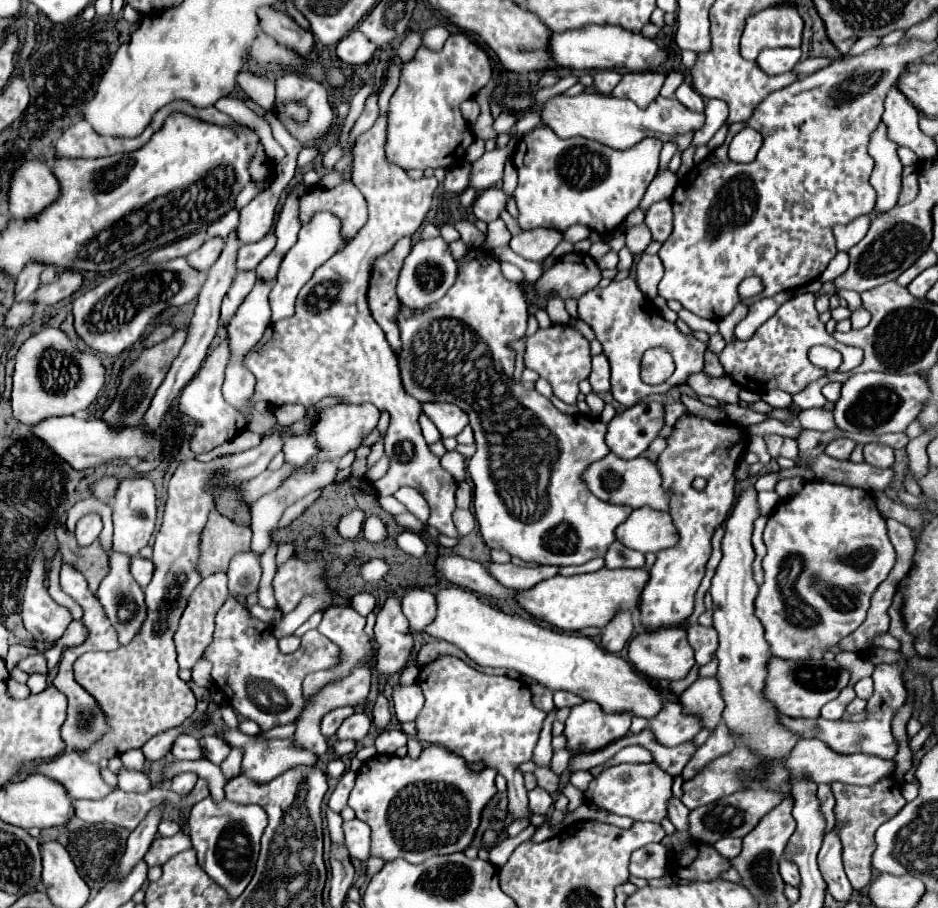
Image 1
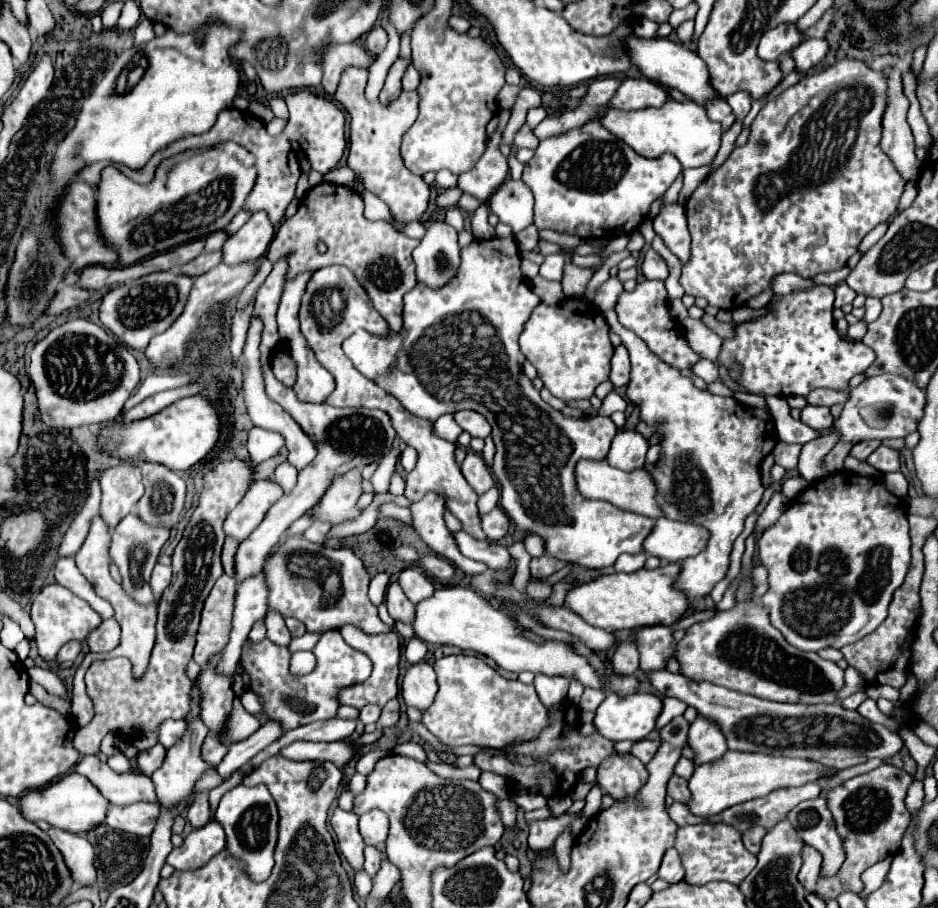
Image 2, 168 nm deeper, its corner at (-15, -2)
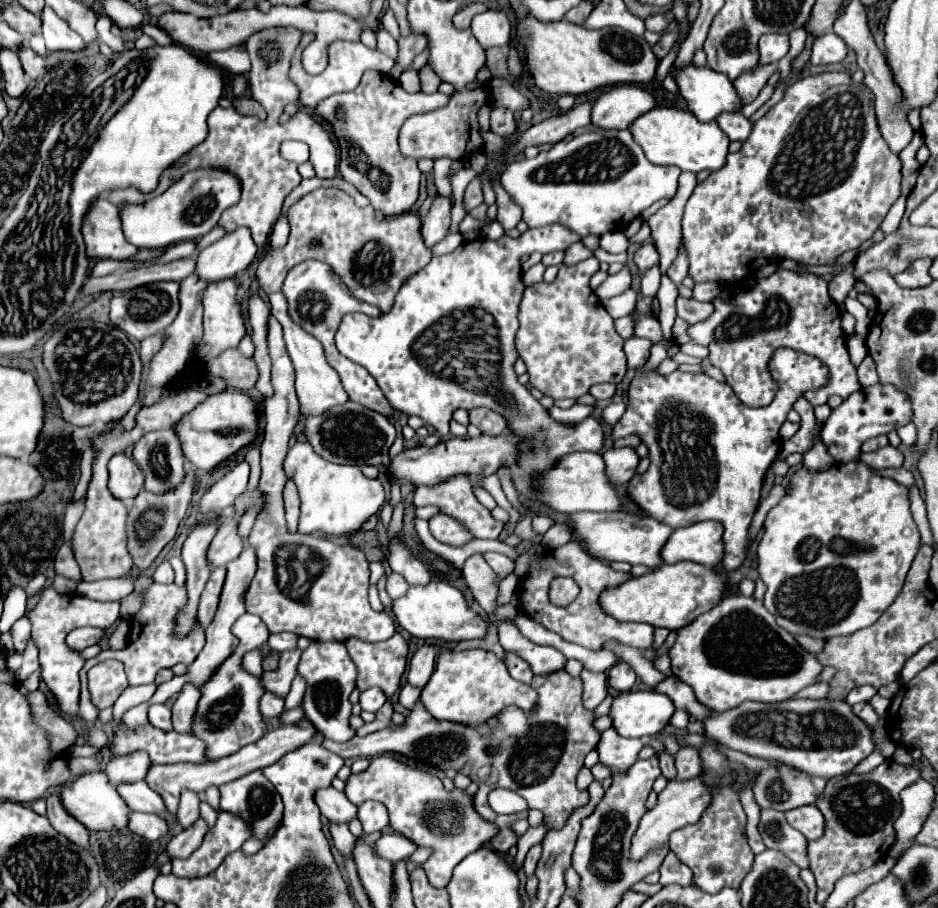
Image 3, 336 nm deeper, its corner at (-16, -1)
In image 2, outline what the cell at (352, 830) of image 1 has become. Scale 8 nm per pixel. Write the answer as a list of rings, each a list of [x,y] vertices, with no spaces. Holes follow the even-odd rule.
[[[373,809],[359,817],[359,833],[361,833],[365,845],[381,847],[387,839],[387,831],[389,831],[389,821],[383,811]]]

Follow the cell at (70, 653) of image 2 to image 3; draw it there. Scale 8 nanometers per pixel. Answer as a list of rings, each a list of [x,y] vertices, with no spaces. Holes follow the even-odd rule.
[[[76,628],[68,634],[66,642],[72,650],[84,650],[92,644],[98,644],[104,636],[104,630],[102,628]]]

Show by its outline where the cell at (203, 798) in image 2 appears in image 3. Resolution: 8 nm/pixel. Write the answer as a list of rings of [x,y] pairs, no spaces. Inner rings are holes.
[[[198,820],[198,822],[194,822],[194,826],[186,828],[178,836],[174,836],[166,844],[166,854],[170,856],[170,860],[174,860],[174,858],[188,858],[202,844],[206,830],[208,828],[206,828],[204,820]]]

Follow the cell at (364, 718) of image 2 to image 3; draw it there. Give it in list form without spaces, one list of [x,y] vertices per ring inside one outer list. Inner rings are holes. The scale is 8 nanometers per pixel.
[[[368,688],[360,694],[360,706],[362,710],[368,710],[368,712],[378,712],[380,706],[384,706],[388,698],[384,698],[384,692],[380,692],[380,688]]]

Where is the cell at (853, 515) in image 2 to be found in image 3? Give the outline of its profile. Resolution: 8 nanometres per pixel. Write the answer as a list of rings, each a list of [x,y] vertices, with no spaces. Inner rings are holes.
[[[852,460],[846,464],[834,464],[824,472],[806,470],[802,466],[792,474],[786,496],[768,512],[766,522],[764,522],[764,536],[758,544],[758,574],[760,574],[760,580],[768,588],[766,596],[764,596],[764,606],[774,614],[778,626],[788,630],[790,634],[808,634],[808,636],[814,636],[820,640],[828,640],[832,636],[842,636],[842,634],[854,634],[856,630],[872,626],[884,614],[884,610],[896,600],[896,596],[900,594],[900,590],[904,586],[906,574],[912,566],[912,560],[914,560],[918,548],[920,548],[920,534],[918,534],[918,526],[910,512],[910,498],[908,498],[906,486],[898,484],[892,478],[872,472],[872,468],[860,460]]]

